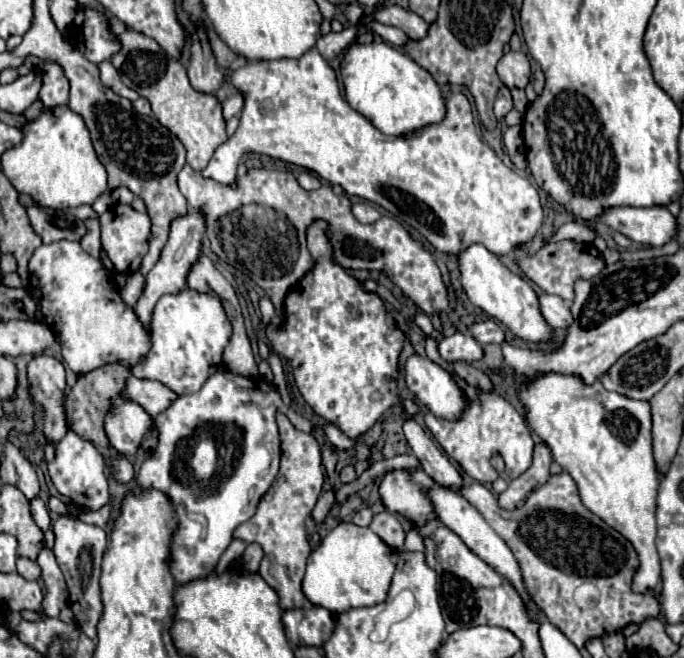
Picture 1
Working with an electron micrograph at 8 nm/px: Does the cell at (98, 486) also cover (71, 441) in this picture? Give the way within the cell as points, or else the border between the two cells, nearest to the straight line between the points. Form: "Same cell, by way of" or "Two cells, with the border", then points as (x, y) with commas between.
Same cell, by way of (98, 484), (73, 468)

